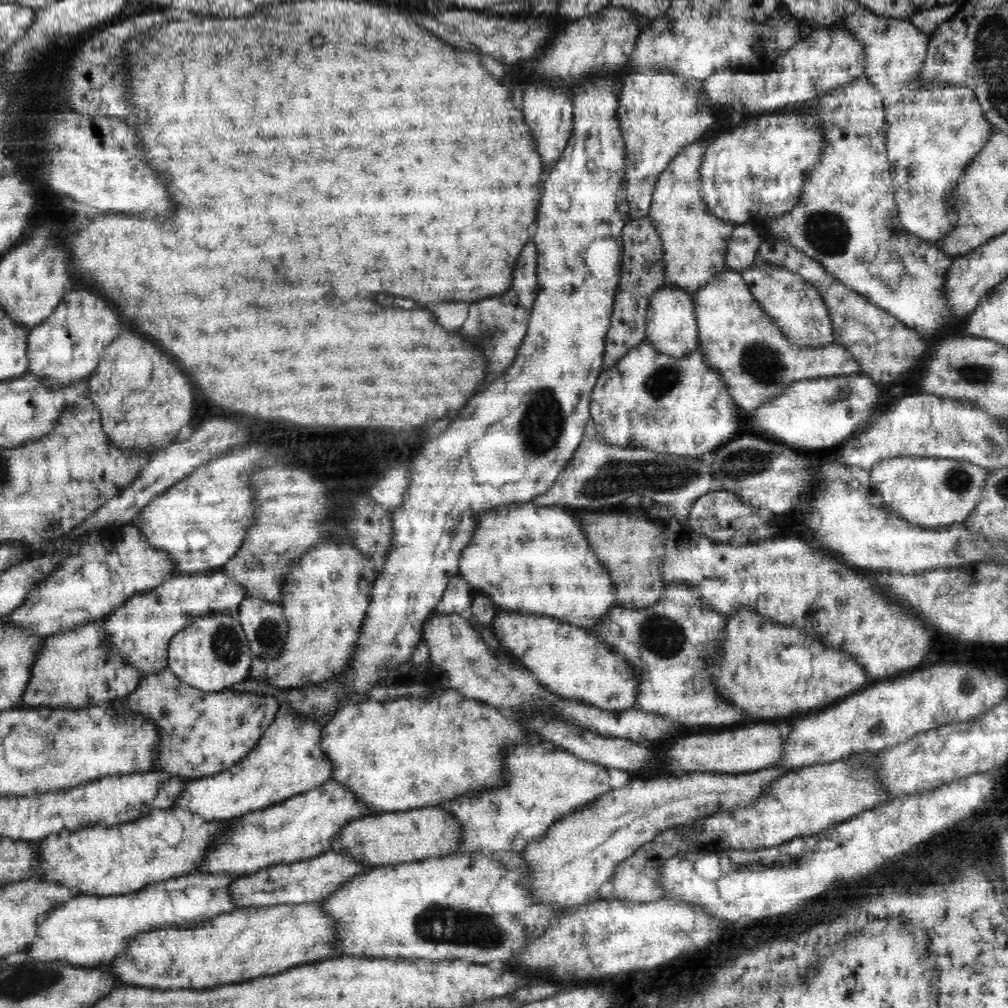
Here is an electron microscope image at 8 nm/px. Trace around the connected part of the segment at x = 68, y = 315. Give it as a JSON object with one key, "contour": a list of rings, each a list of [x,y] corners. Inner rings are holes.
{"contour":[[[86,286],[68,290],[56,310],[28,333],[29,372],[48,387],[66,386],[92,375],[106,346],[118,336],[122,326],[116,310]]]}

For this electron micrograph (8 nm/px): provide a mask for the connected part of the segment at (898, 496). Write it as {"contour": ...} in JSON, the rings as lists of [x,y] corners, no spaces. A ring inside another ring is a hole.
{"contour":[[[898,456],[882,460],[869,472],[872,486],[892,513],[908,522],[930,528],[962,523],[975,512],[990,474],[989,469],[966,461],[926,456]]]}

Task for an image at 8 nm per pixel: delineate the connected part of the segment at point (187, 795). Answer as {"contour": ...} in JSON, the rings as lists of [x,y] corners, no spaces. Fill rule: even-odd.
{"contour":[[[292,707],[280,708],[276,712],[273,722],[268,726],[268,730],[263,734],[254,747],[240,762],[223,770],[223,772],[192,780],[184,786],[184,792],[178,796],[176,806],[190,810],[206,820],[230,820],[239,818],[269,806],[274,803],[285,801],[291,796],[312,790],[321,784],[331,780],[333,776],[332,763],[328,756],[324,755],[321,747],[321,735],[323,724],[314,718],[301,718]]]}

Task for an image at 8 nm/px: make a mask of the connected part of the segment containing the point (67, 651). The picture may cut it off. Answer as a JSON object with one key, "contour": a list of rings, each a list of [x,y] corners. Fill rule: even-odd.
{"contour":[[[101,621],[48,636],[30,668],[32,676],[17,706],[60,707],[79,711],[96,705],[106,706],[110,701],[134,692],[144,674],[124,663],[124,659],[120,659],[120,655],[116,655],[104,642],[106,631]]]}

